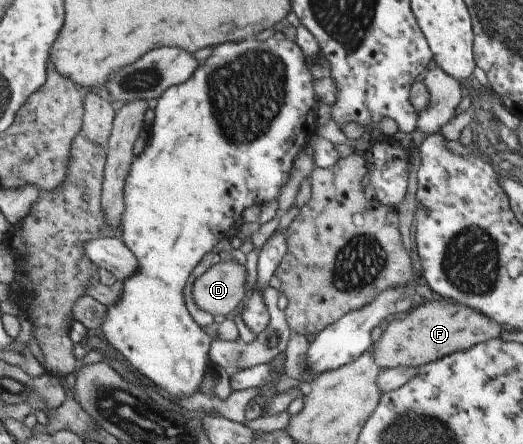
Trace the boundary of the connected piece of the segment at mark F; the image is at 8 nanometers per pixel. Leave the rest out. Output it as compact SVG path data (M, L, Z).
M447 299L423 300L414 305L406 317L390 321L384 327L382 337L370 348L374 351L376 365L384 370L396 367L417 368L451 353L468 351L490 339L498 339L504 331L500 323L492 321L480 311L474 311L472 307L450 303Z

